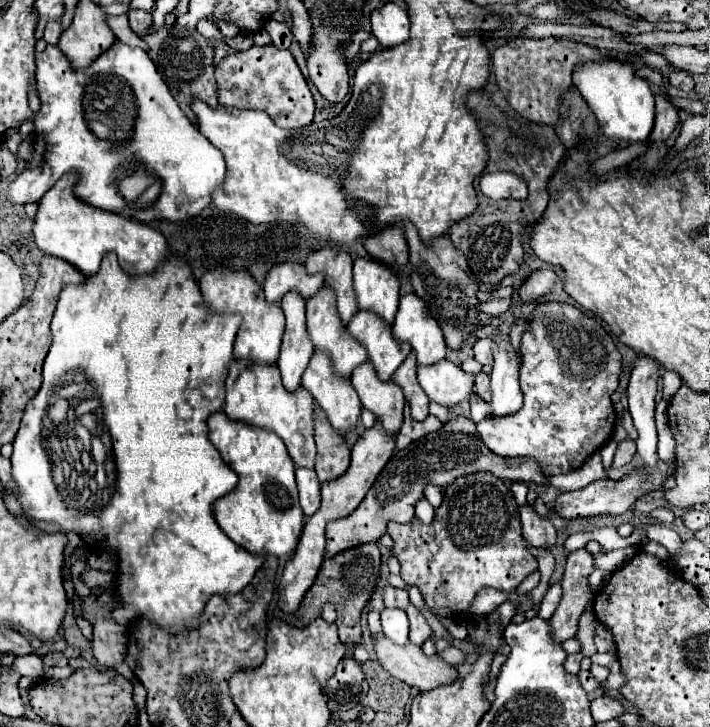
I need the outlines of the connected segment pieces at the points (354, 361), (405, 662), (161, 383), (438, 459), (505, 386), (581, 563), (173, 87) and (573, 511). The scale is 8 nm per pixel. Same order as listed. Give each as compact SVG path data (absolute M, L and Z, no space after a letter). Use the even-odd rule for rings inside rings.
M322 286L318 290L318 294L314 294L314 298L306 300L306 320L308 320L308 332L310 332L310 338L314 342L314 348L316 350L326 350L332 356L336 372L344 378L350 378L352 370L356 366L360 366L368 358L368 354L366 354L366 346L362 346L356 338L352 338L346 324L340 322L340 314L336 310L334 288Z
M380 632L380 634L372 636L372 644L374 644L374 650L376 650L376 656L378 656L380 666L382 666L386 672L390 672L394 678L406 682L406 684L412 686L412 688L418 688L418 690L432 690L432 688L436 688L436 686L450 684L450 682L454 682L454 678L456 678L454 666L450 666L450 664L438 660L436 654L434 654L434 656L426 656L426 654L422 652L422 648L420 648L420 646L414 646L412 642L406 642L404 646L398 646L398 644L394 644L392 640L388 640L388 638Z
M106 254L98 274L86 278L82 284L66 284L60 292L58 306L56 306L56 312L52 318L52 346L50 346L50 352L44 360L42 386L40 386L38 394L24 408L20 430L14 438L14 452L10 458L12 460L12 476L20 488L20 494L16 494L16 496L18 496L18 502L22 502L24 512L34 520L56 522L66 530L74 530L84 538L84 542L88 546L102 546L106 552L116 554L118 566L120 566L120 574L118 574L118 598L120 598L120 602L136 606L144 618L148 618L150 622L154 622L162 628L170 628L172 632L182 632L184 626L198 626L198 618L204 610L204 602L208 602L208 598L212 594L220 594L220 596L236 594L238 590L242 590L244 586L250 584L256 570L264 562L262 554L252 554L252 552L244 550L242 546L234 544L220 530L220 526L216 526L216 520L212 516L212 504L220 496L232 492L238 482L236 482L236 472L226 462L222 462L220 452L216 450L216 446L208 438L206 420L212 412L222 410L224 394L220 392L220 396L216 400L206 400L200 394L200 384L206 378L214 378L220 386L224 384L228 366L234 358L232 348L234 348L238 332L238 322L242 322L242 318L238 318L238 314L216 314L216 312L206 310L206 308L208 306L204 306L200 286L196 282L196 278L192 276L192 266L174 254L168 254L164 264L146 276L128 276L120 268L116 254ZM66 370L86 370L86 374L90 374L90 378L94 378L94 382L98 382L98 390L102 390L102 406L106 406L106 426L110 426L110 436L114 438L114 462L118 462L118 490L114 490L114 498L110 498L110 506L106 506L106 510L98 510L98 514L78 514L78 510L70 510L70 506L66 506L66 502L62 502L62 498L58 498L58 486L54 486L54 478L50 478L50 458L46 458L46 450L42 450L42 414L46 414L46 398L50 398L50 386L54 386L54 382L58 382L58 378L62 378L62 374L66 374Z
M458 416L448 420L438 432L432 432L424 436L422 440L410 444L404 450L396 450L394 458L386 464L386 468L380 472L378 480L366 494L366 498L360 502L360 506L346 518L334 520L326 526L326 552L324 556L336 556L342 550L378 542L386 534L386 522L410 522L414 518L414 504L424 498L422 488L432 482L440 488L446 488L454 478L472 474L472 472L492 472L498 478L504 480L522 480L522 482L534 482L548 486L548 474L544 474L534 458L498 458L496 454L490 454L488 446L482 444L478 438L476 424L470 418Z
M490 336L496 344L494 348L494 366L492 366L492 414L510 416L522 406L522 392L518 384L520 356L510 344L508 336Z
M580 548L568 556L564 578L562 578L562 600L550 624L554 628L554 640L564 642L576 636L578 620L588 604L594 602L594 588L590 588L588 576L592 574L592 554L586 548Z
M130 10L128 12L128 24L130 24L130 28L148 44L148 54L150 54L150 58L152 58L152 62L156 64L156 68L158 68L158 72L164 76L164 80L166 80L166 84L168 84L168 88L170 88L170 92L172 92L172 96L176 98L176 102L178 102L178 106L182 108L182 112L196 124L196 118L194 118L194 112L190 110L190 102L192 102L192 98L202 98L208 106L218 106L218 88L216 88L216 78L214 78L214 50L208 46L208 42L198 34L198 30L194 28L194 30L190 30L190 28L180 28L180 26L162 26L162 28L158 28L158 30L154 30L154 32L150 32L150 28L152 28L152 16L148 14L148 12L144 12L144 10Z
M658 460L658 466L656 466L656 472L654 474L646 474L642 468L638 468L638 470L630 472L630 474L626 474L620 480L608 480L608 478L606 480L596 480L596 482L592 482L590 486L582 488L582 490L564 492L562 496L558 496L558 500L556 500L556 512L562 518L568 518L568 520L578 518L578 516L584 518L584 516L598 516L598 514L614 514L614 516L624 514L644 494L654 492L654 490L662 490L664 480L668 476L672 476L676 472L676 468L678 468L678 462L676 460L670 462L670 464Z

